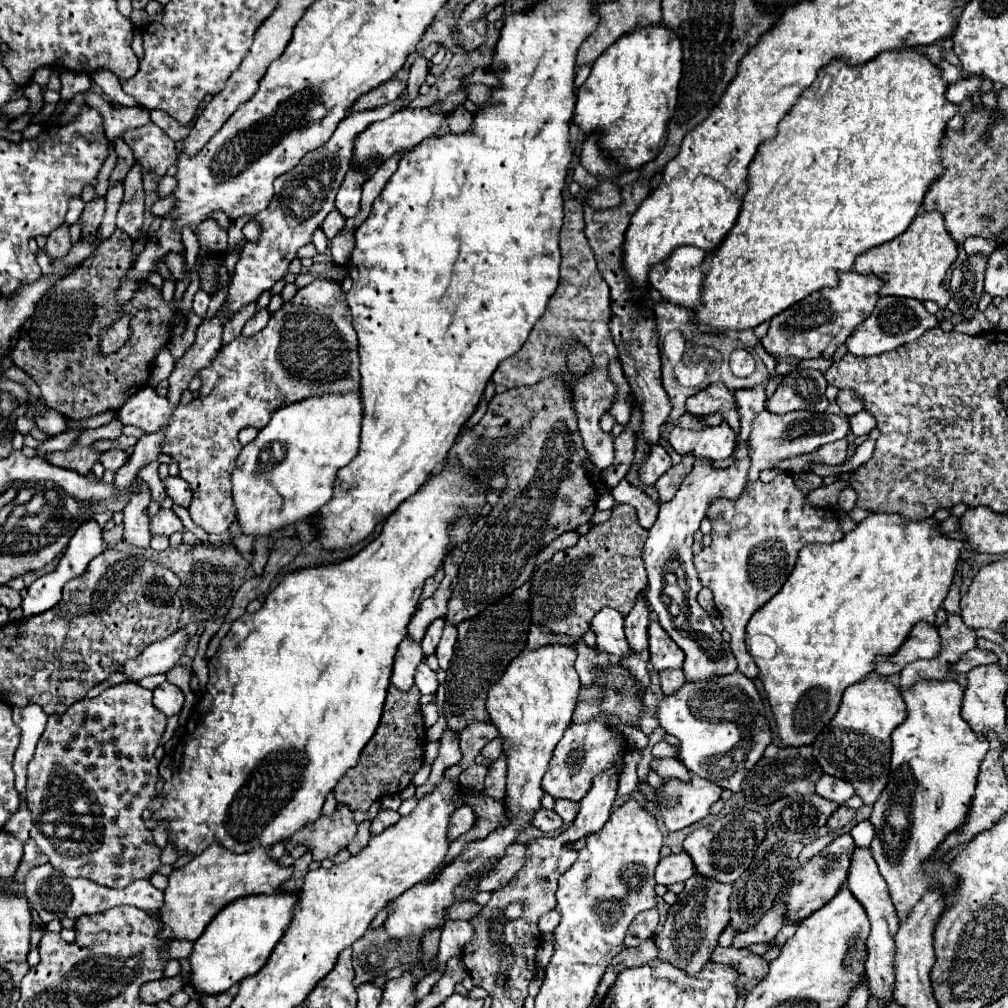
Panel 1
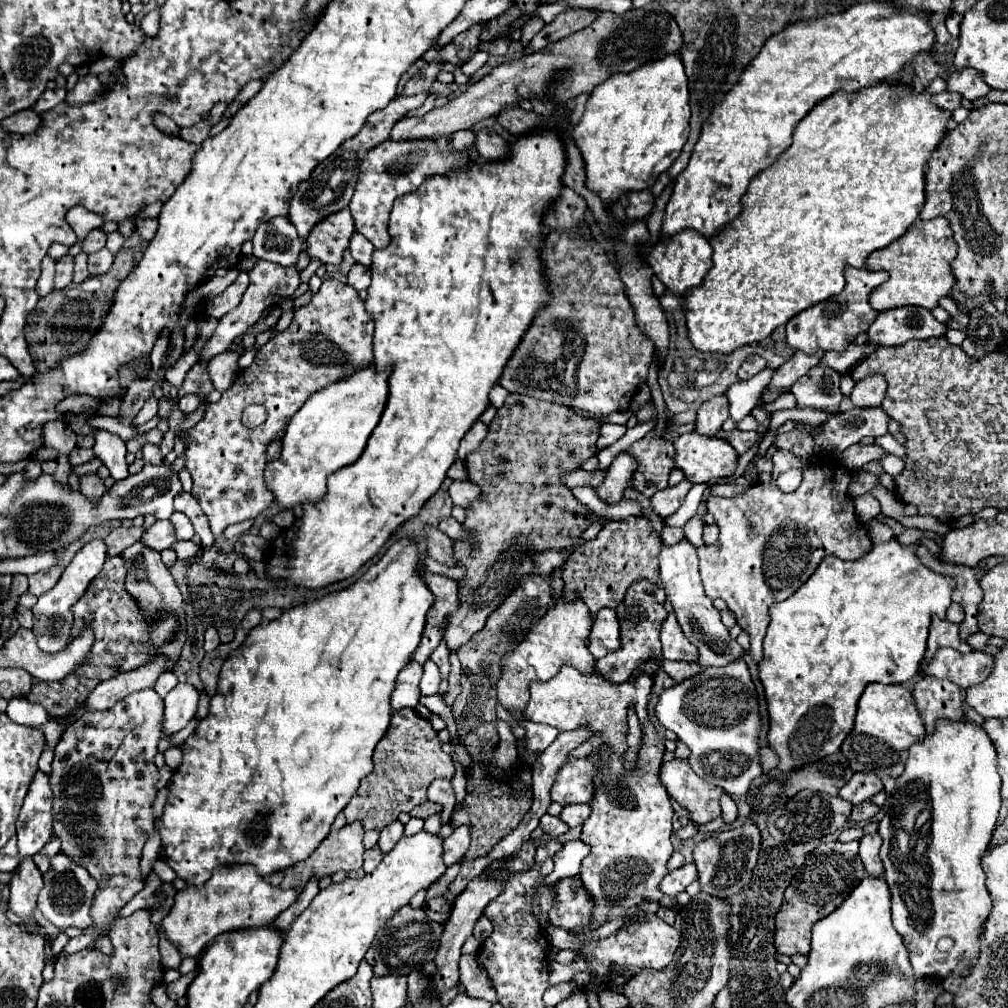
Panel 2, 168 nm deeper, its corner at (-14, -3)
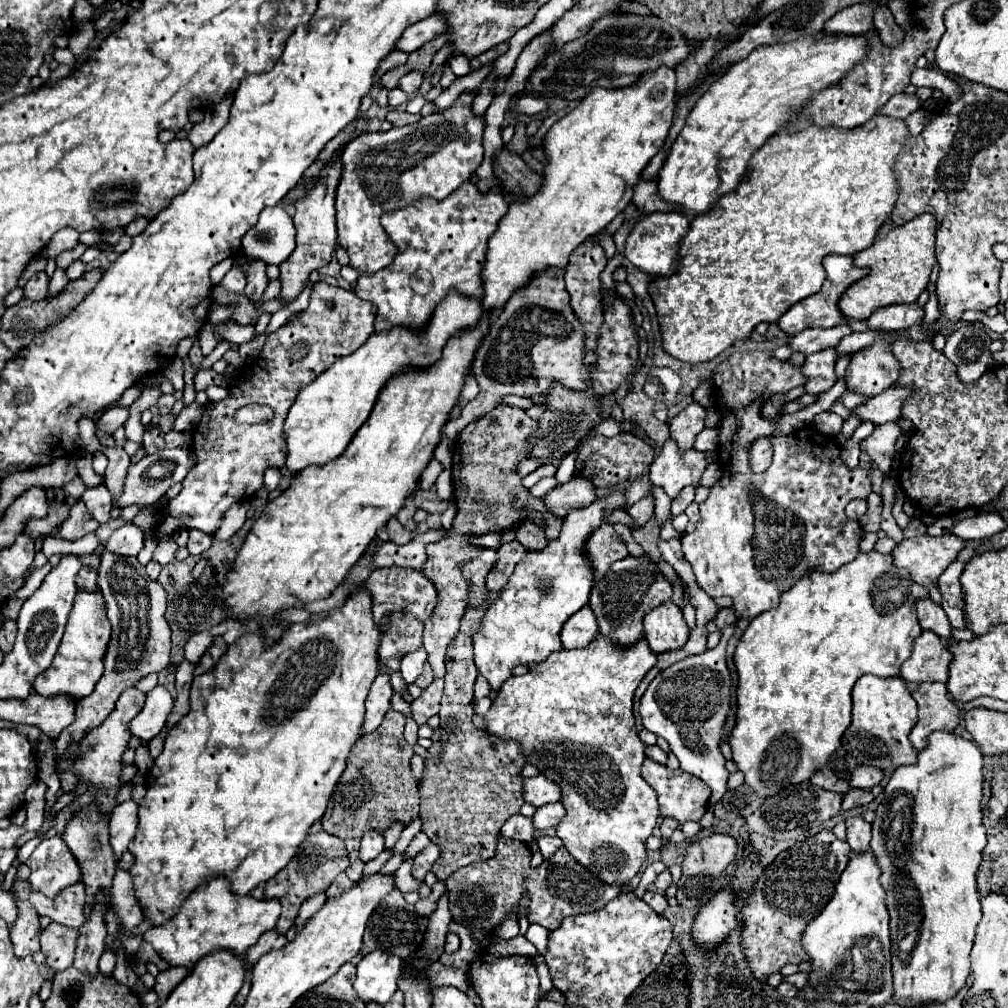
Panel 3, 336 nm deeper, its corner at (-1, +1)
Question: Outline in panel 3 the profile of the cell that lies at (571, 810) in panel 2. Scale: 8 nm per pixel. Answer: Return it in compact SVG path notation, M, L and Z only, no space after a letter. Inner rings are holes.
M561 801L557 803L549 803L545 807L539 807L537 813L533 815L533 825L537 829L549 829L549 827L557 827L557 823L565 817L565 807Z

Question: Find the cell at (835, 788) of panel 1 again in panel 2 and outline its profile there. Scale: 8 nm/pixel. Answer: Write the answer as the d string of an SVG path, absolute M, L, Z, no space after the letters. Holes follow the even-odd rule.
M856 773L850 783L846 783L846 787L842 787L840 797L850 801L852 805L858 805L866 799L872 799L876 793L880 793L884 789L882 781L872 775L872 773Z

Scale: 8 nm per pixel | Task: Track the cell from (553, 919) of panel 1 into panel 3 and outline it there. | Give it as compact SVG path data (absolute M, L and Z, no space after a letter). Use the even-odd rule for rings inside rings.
M499 837L497 853L491 859L465 865L449 875L445 885L453 921L471 929L481 927L489 931L499 925L509 911L517 909L521 895L529 891L529 923L537 923L549 931L555 931L565 917L599 911L621 891L621 887L603 885L595 875L585 871L585 867L581 867L565 847L561 847L551 859L545 859L537 869L529 867L529 859L531 849L525 843Z

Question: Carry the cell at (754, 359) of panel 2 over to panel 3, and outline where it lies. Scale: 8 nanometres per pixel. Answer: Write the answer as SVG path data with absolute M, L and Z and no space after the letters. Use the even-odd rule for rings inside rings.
M737 351L737 353L733 353L727 361L723 361L723 363L717 367L717 373L715 373L715 377L711 377L711 381L713 381L713 387L715 387L717 405L719 405L719 409L721 409L721 423L719 423L721 445L718 446L718 454L719 462L723 470L723 477L719 479L719 483L713 485L713 489L711 489L707 501L701 503L701 507L699 507L699 509L701 509L701 519L699 519L699 523L697 523L697 529L695 529L693 533L685 533L685 535L681 537L683 557L685 557L685 559L689 561L689 565L693 567L697 585L699 585L709 597L731 597L731 599L733 599L735 615L737 615L739 619L755 619L757 615L761 615L761 613L765 613L765 611L777 607L777 605L779 605L779 595L781 595L783 591L787 591L791 585L795 585L801 577L809 575L809 573L815 571L815 569L819 569L819 571L829 571L829 573L831 573L831 571L837 571L841 565L853 561L853 559L859 555L859 541L861 541L861 537L863 537L863 529L861 529L859 523L853 523L853 521L845 515L845 505L847 505L849 501L857 499L857 497L869 495L871 483L869 483L867 473L865 473L863 469L859 469L859 467L857 467L857 469L847 469L847 467L845 467L845 463L843 463L841 457L839 457L839 451L841 451L841 449L839 449L839 445L837 445L837 441L835 441L833 437L823 435L823 433L817 433L817 431L807 431L807 429L795 431L795 433L791 433L791 435L776 435L776 421L785 415L783 411L785 404L779 407L773 421L763 419L761 407L763 407L763 403L765 403L771 395L775 395L775 393L787 393L789 389L799 387L799 385L805 383L805 377L801 377L801 369L799 369L799 367L793 367L793 365L789 365L789 363L781 363L781 361L777 361L777 359L775 359L771 353L767 353L767 351ZM801 435L815 435L815 453L813 453L813 445L809 445L809 441L807 441L809 437L801 437ZM759 437L767 437L772 440L773 463L771 463L771 467L769 467L767 471L763 471L763 473L753 473L753 471L749 469L749 459L747 459L747 457L749 457L749 447L751 447L753 441Z

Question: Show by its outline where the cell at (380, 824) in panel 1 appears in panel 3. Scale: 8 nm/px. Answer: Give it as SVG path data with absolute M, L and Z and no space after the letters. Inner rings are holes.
M367 831L361 837L361 849L359 849L359 857L363 863L369 863L371 859L375 859L385 847L385 837L381 831Z

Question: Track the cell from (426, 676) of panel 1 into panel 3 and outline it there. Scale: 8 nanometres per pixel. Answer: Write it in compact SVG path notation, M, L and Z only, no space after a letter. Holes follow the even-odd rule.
M419 647L417 651L413 651L413 653L409 653L409 655L405 655L401 659L401 675L403 675L403 679L405 679L407 685L415 683L415 679L423 671L423 663L425 661L427 661L427 655L425 655L423 647Z

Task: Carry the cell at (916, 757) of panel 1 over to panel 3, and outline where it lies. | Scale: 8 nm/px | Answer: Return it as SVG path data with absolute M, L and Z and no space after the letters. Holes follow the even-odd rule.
M933 731L925 749L917 753L915 765L901 765L893 771L883 789L883 799L875 809L871 853L881 869L881 885L887 893L891 915L891 963L895 995L911 1003L945 1001L965 985L969 975L969 953L975 927L981 921L981 903L977 893L977 867L987 843L981 821L983 799L983 755L973 741L955 733ZM893 819L901 821L899 833L887 833Z

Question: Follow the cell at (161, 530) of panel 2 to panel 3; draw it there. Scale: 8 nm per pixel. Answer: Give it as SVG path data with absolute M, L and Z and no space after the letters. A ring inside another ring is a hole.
M125 523L111 535L105 549L119 555L137 555L143 549L143 541L145 541L143 531L133 523Z

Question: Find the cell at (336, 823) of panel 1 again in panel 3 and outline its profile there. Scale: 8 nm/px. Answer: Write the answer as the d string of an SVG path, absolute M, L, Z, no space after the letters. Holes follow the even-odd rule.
M319 831L315 835L309 835L301 845L299 845L299 855L295 855L291 859L291 863L281 869L273 879L267 881L265 887L265 897L271 899L279 899L281 901L281 917L277 921L277 931L279 933L287 933L287 929L291 927L291 923L295 921L301 903L311 897L317 891L327 889L333 879L345 871L349 867L349 857L347 857L347 849L345 849L345 841L337 839L335 835L329 835L325 831Z

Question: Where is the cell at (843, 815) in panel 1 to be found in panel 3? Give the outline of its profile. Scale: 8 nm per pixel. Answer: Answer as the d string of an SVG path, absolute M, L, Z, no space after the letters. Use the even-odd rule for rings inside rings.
M849 789L845 793L845 797L843 797L843 811L869 805L871 801L873 801L873 793L871 791L865 791L865 789Z

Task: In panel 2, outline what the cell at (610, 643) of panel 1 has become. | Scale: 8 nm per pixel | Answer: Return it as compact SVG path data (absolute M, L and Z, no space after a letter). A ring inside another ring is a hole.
M602 609L594 615L588 635L588 651L594 659L602 659L618 649L618 619L614 609Z

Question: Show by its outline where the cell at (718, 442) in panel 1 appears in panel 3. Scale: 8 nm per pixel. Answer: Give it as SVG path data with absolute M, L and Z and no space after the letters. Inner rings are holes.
M673 439L665 441L659 455L651 463L649 479L653 485L661 485L673 499L687 485L699 485L699 479L707 467L707 455L697 449L681 451Z

